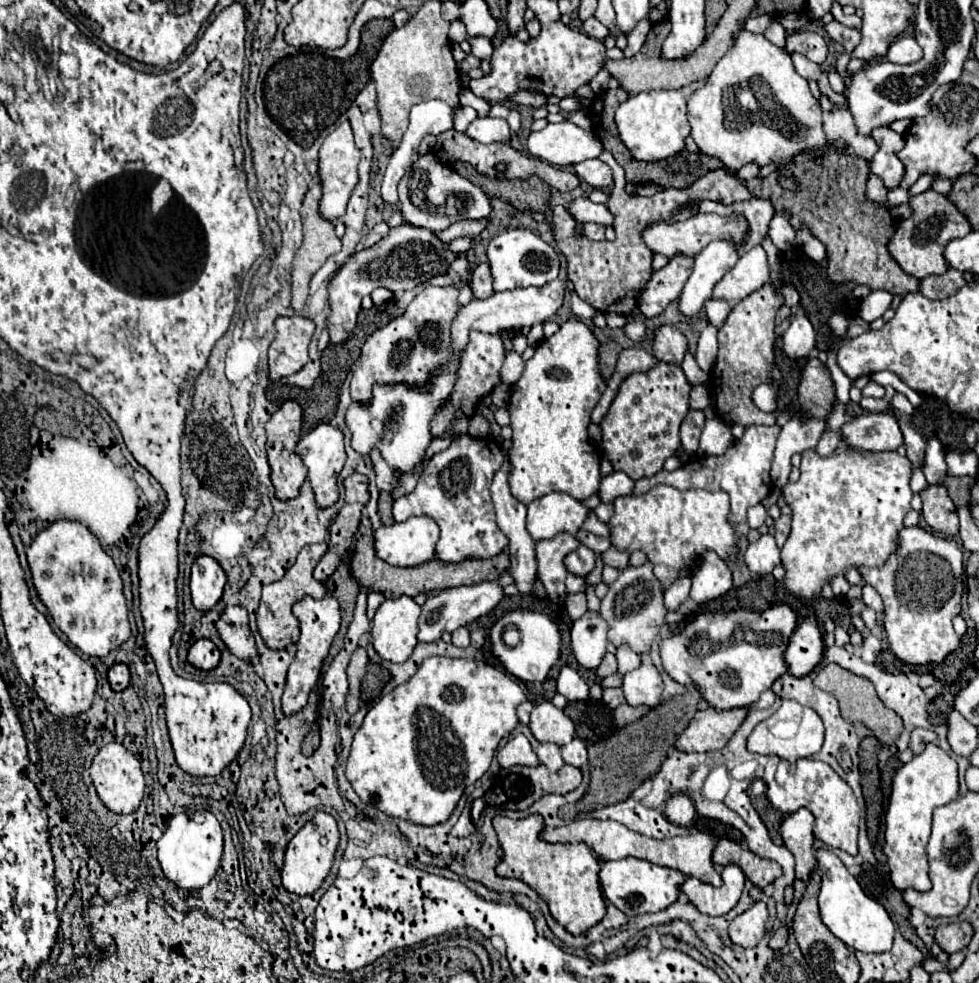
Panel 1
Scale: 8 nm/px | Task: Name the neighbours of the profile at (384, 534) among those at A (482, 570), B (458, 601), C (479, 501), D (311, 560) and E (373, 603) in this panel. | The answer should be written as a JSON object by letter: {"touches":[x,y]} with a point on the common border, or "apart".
{"A":{"touches":[391,563]},"B":"apart","C":{"touches":[432,519]},"D":"apart","E":"apart"}

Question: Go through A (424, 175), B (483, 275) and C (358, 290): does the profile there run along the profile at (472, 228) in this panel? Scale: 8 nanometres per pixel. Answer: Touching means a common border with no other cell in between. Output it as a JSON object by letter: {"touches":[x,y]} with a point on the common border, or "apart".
{"A":{"touches":[461,220]},"B":"apart","C":{"touches":[441,239]}}

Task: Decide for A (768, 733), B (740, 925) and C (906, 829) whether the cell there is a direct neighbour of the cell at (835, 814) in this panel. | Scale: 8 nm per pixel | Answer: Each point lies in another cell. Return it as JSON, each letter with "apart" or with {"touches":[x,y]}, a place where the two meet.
{"A":{"touches":[798,759]},"B":"apart","C":"apart"}

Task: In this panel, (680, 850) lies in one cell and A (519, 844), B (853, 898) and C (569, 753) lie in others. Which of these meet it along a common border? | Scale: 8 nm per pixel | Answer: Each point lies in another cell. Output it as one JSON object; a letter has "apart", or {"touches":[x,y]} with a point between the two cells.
{"A":{"touches":[570,842]},"B":"apart","C":"apart"}

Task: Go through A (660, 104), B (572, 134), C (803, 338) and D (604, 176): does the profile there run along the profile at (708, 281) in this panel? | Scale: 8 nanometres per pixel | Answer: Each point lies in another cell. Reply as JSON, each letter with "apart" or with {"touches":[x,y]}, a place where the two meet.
{"A":"apart","B":"apart","C":"apart","D":"apart"}

